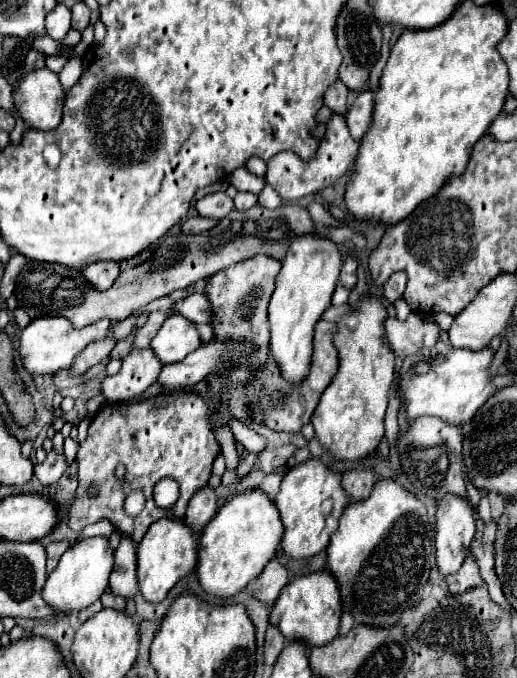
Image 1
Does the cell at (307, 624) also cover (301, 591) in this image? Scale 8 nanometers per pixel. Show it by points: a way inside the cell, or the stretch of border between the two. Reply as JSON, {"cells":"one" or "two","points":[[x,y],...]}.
{"cells":"one","points":[[312,611]]}

